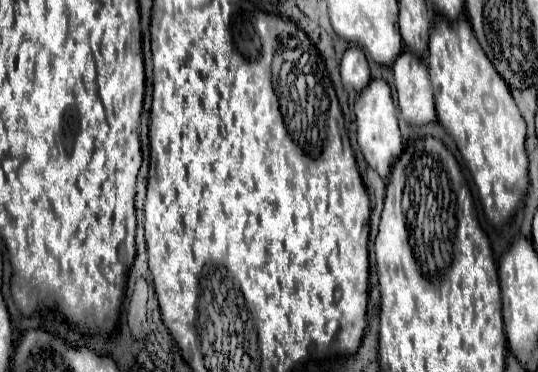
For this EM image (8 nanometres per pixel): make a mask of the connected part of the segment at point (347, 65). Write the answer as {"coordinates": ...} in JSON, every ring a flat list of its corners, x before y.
{"coordinates":[[351,46,351,48,347,48,347,50,343,52,339,70,341,70,343,86,345,86,345,88,351,88,351,90,355,90,355,92,361,92,361,90,369,84,369,80,371,80,365,54,363,54,363,50,357,48,357,46]]}

